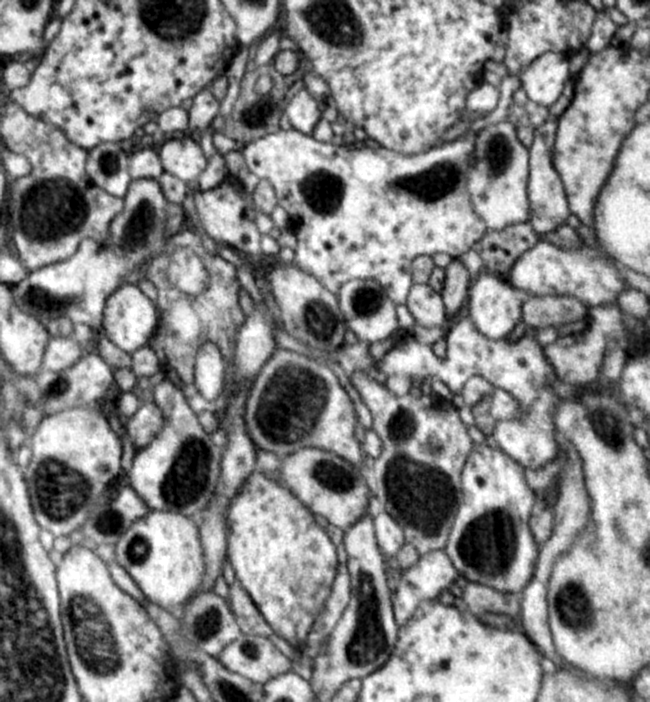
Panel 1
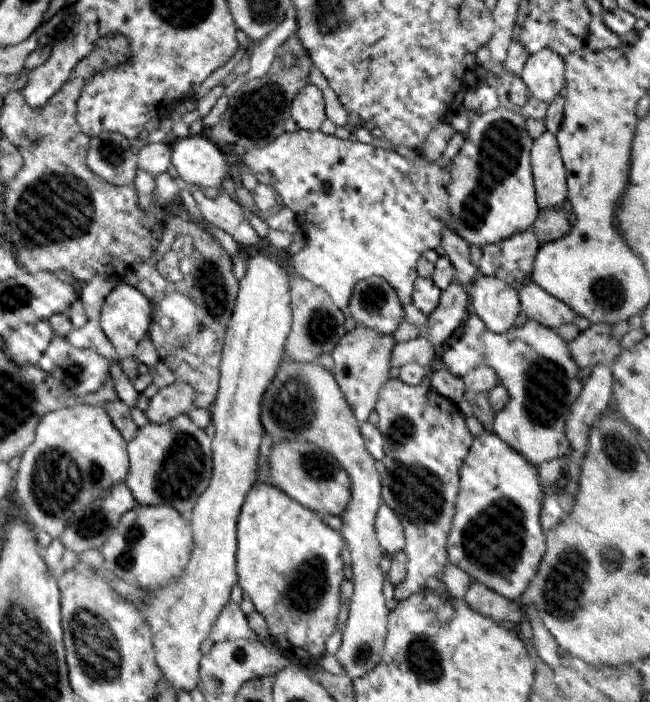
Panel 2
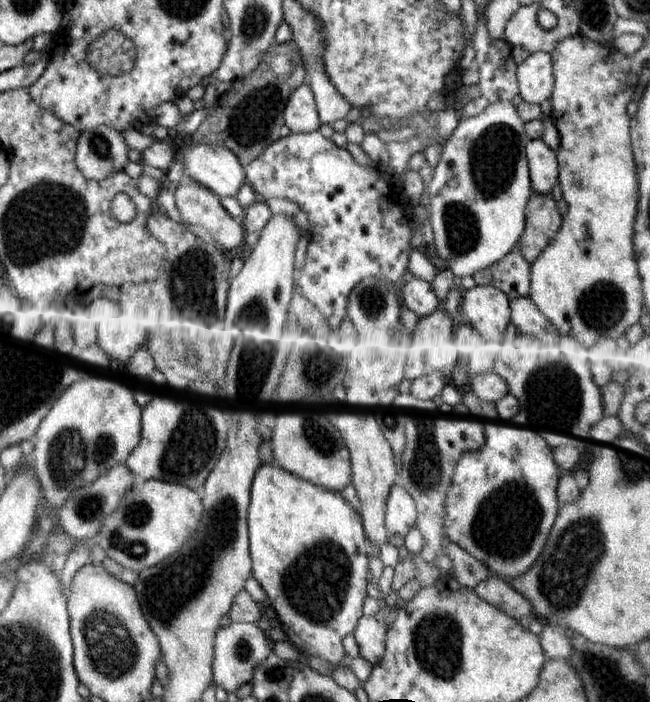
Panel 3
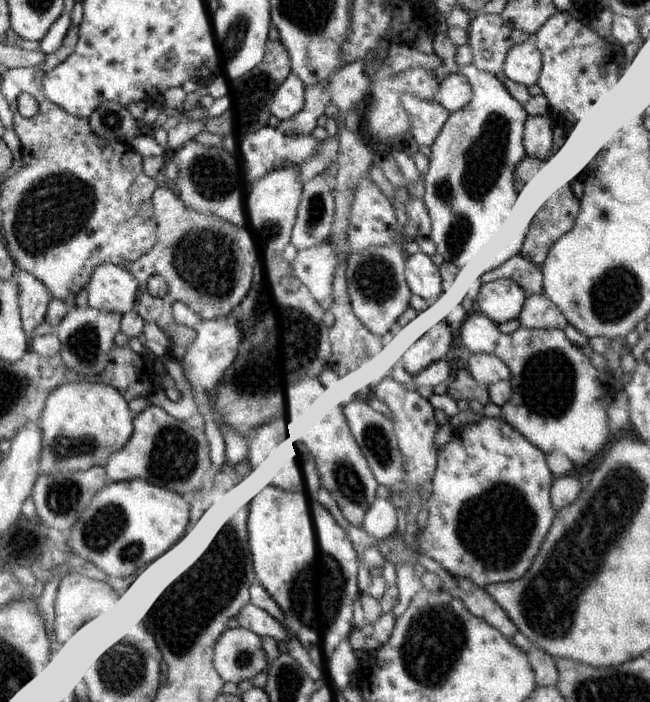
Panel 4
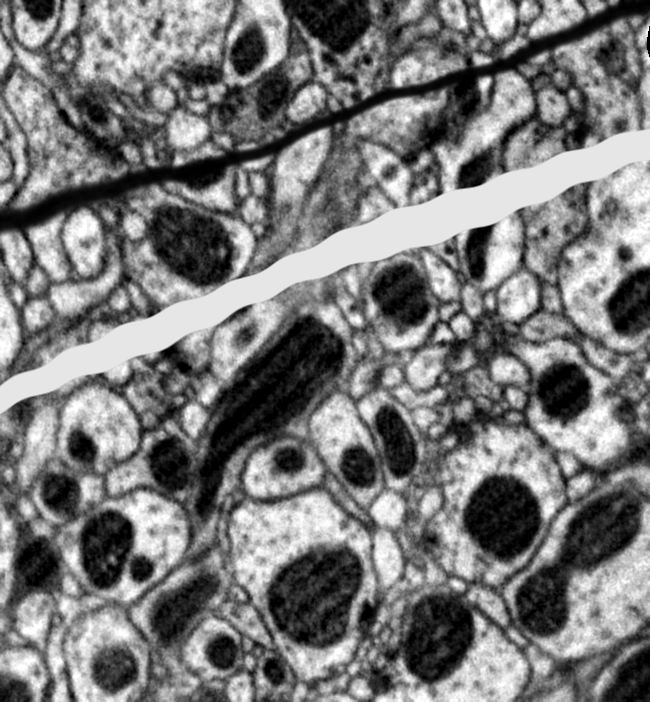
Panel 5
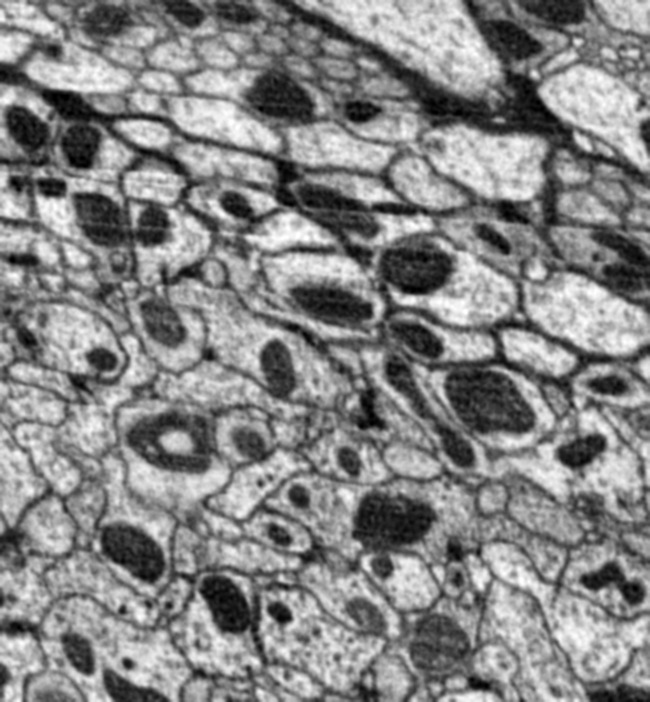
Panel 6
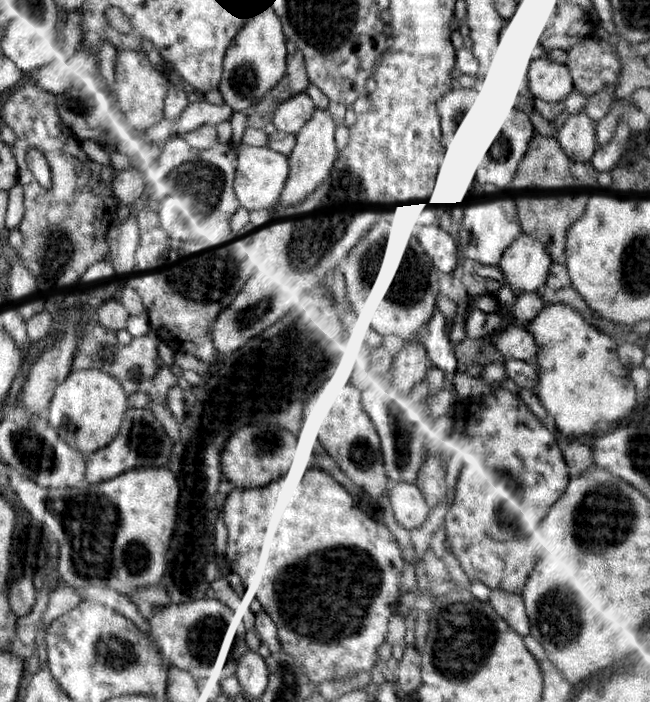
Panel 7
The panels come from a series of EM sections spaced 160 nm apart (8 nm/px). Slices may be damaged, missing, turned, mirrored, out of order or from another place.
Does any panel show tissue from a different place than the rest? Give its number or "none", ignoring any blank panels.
6

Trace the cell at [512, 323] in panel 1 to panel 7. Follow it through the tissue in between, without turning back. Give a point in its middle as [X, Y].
[526, 264]

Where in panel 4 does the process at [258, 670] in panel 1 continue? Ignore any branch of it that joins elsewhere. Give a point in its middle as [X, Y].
[241, 656]

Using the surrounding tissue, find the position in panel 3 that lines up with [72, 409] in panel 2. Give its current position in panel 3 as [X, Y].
[84, 388]

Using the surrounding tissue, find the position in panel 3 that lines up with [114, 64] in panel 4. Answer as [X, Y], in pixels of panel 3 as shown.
[102, 75]

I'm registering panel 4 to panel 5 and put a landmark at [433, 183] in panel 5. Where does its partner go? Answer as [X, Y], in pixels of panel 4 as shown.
[427, 206]

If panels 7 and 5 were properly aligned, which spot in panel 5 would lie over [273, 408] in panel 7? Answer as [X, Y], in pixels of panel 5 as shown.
[282, 427]

